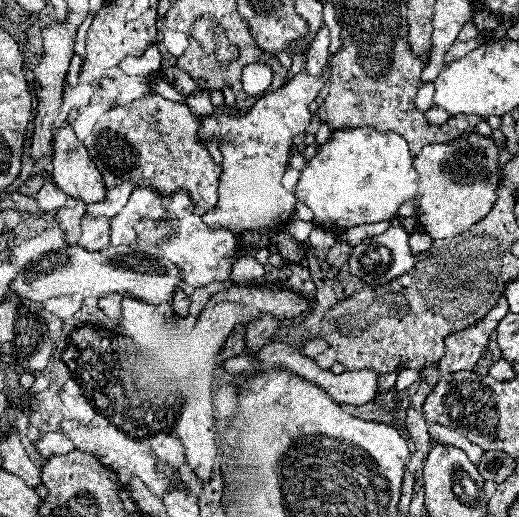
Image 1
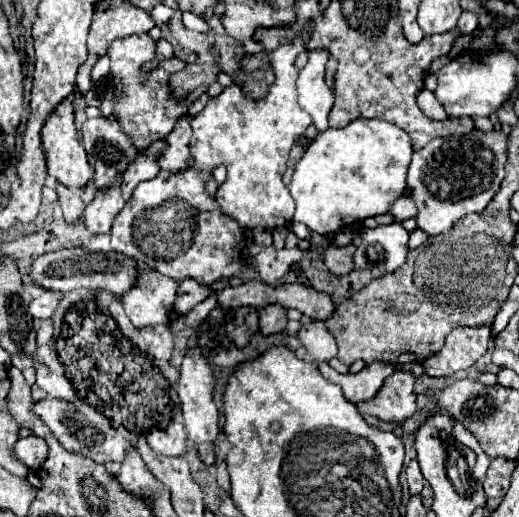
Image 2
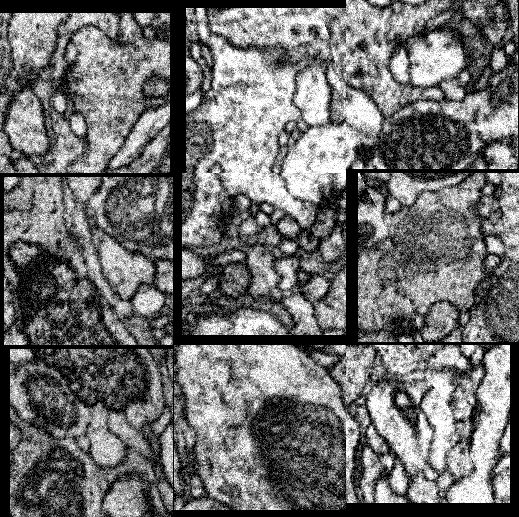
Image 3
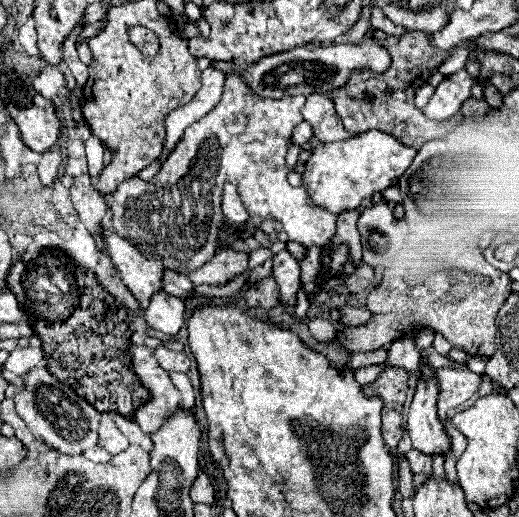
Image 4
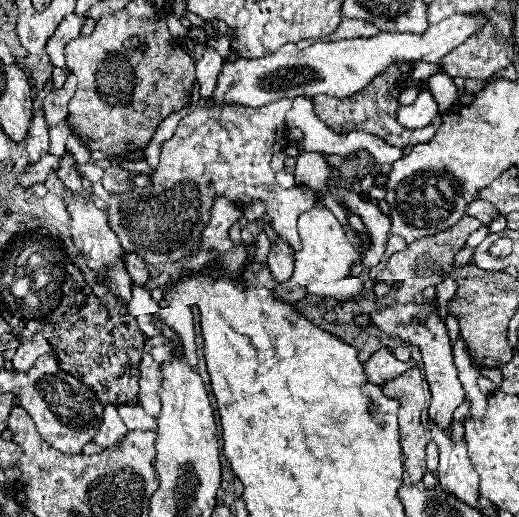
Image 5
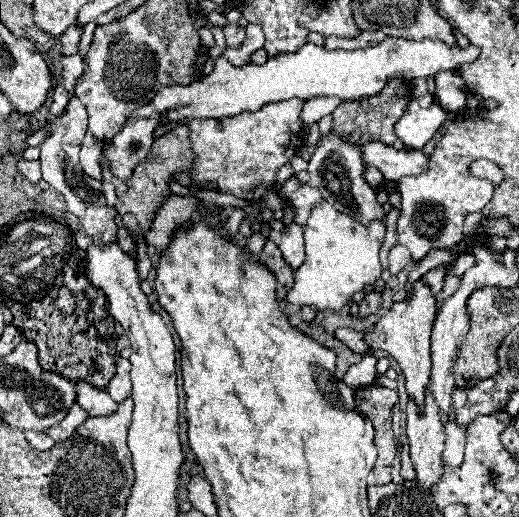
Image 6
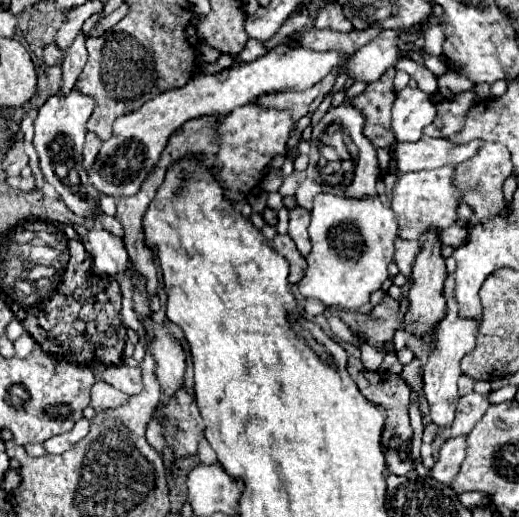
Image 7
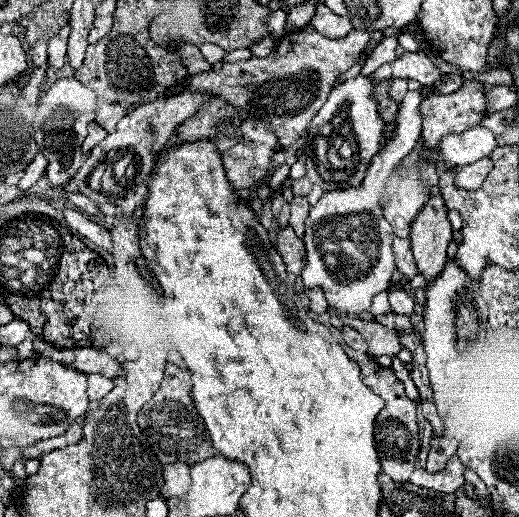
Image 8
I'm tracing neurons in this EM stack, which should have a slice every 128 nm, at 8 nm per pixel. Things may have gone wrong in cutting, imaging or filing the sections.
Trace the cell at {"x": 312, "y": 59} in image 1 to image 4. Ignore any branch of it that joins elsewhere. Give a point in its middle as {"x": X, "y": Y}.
{"x": 319, "y": 112}

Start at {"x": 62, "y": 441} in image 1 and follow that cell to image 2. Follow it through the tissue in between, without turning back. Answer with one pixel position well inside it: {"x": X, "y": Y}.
{"x": 33, "y": 451}

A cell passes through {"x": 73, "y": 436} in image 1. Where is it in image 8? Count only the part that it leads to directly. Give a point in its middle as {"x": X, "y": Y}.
{"x": 33, "y": 400}

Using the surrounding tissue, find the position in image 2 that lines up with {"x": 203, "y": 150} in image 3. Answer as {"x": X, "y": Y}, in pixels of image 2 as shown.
{"x": 213, "y": 161}

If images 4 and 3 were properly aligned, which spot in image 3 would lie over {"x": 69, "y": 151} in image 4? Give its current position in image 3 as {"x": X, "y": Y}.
{"x": 44, "y": 141}

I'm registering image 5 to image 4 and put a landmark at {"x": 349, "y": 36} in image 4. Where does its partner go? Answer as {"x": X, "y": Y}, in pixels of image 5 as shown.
{"x": 336, "y": 38}

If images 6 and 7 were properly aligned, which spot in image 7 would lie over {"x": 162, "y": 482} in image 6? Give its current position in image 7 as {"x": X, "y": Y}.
{"x": 180, "y": 485}

